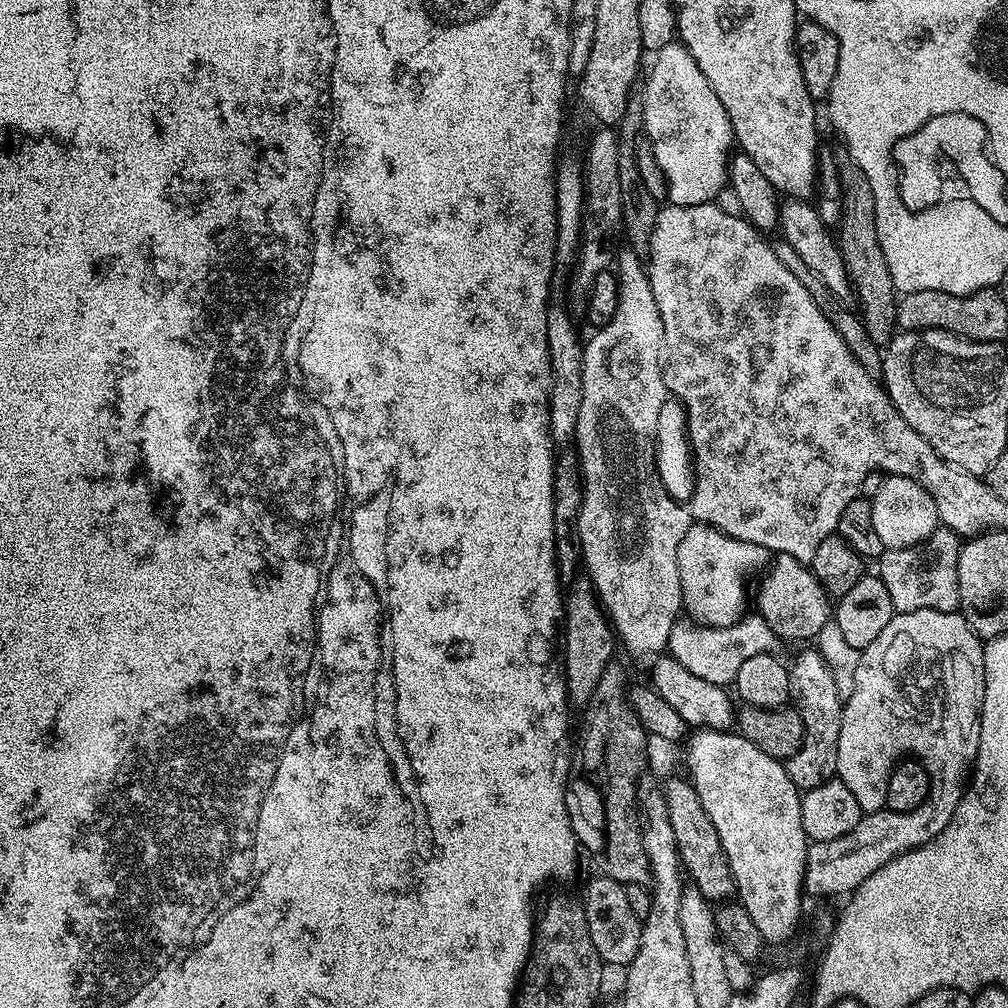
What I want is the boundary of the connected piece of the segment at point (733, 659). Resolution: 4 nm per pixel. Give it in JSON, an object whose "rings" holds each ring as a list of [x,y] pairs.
{"rings":[[[758,614],[741,615],[735,624],[725,628],[712,628],[708,624],[698,624],[691,619],[681,619],[672,627],[668,639],[667,651],[675,660],[682,662],[690,674],[725,686],[735,685],[738,666],[746,662],[746,658],[754,658],[754,654],[775,653],[776,647],[782,644],[779,636],[770,630],[770,626]]]}

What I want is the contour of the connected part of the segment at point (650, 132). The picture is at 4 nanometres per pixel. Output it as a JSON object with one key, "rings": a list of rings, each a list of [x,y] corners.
{"rings":[[[679,42],[666,45],[655,53],[652,73],[644,84],[644,104],[642,103],[642,132],[652,144],[654,158],[666,174],[668,187],[668,204],[678,206],[698,206],[715,201],[716,195],[728,183],[728,162],[734,152],[732,123],[718,98],[714,86],[706,82],[706,74],[698,70],[698,62],[688,53],[687,48]]]}

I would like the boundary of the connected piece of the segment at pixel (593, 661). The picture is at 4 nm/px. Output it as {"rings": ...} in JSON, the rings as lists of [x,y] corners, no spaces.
{"rings":[[[577,578],[567,585],[563,597],[564,611],[562,613],[562,671],[568,687],[568,702],[573,709],[583,709],[588,699],[594,694],[594,686],[613,663],[618,650],[618,636],[614,631],[600,597],[592,586],[591,580]]]}

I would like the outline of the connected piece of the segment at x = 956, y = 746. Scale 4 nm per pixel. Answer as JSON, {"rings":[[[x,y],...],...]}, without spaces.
{"rings":[[[910,610],[909,612],[896,612],[886,622],[882,634],[870,642],[860,653],[857,674],[854,675],[854,692],[850,698],[843,701],[840,713],[840,725],[844,732],[838,730],[838,748],[916,748],[915,759],[923,764],[928,771],[930,785],[930,803],[936,808],[938,824],[950,826],[950,818],[954,818],[954,810],[958,810],[958,802],[962,802],[964,789],[969,783],[973,767],[978,754],[980,741],[980,711],[984,701],[984,644],[981,637],[966,622],[966,618],[959,611],[943,612],[942,610]]]}

